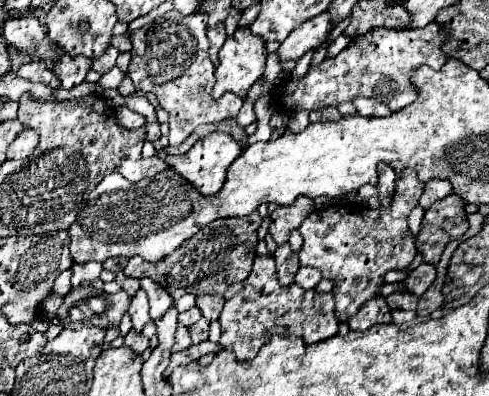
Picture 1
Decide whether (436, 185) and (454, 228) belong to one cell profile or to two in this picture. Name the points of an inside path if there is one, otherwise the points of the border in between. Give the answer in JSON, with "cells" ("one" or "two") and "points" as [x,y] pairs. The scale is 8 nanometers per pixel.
{"cells":"two","points":[[426,210],[432,206],[432,203],[435,203],[436,201],[441,201],[442,199],[448,198],[450,195],[453,194]]}

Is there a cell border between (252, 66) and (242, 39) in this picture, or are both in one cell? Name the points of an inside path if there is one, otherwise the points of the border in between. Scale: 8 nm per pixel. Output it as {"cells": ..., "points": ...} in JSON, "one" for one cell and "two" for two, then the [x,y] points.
{"cells":"one","points":[[246,60]]}

